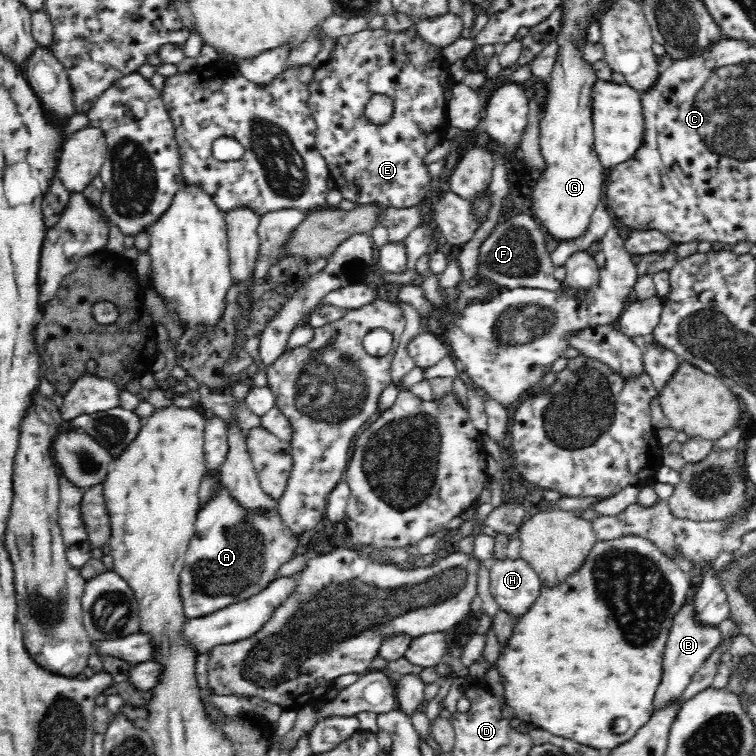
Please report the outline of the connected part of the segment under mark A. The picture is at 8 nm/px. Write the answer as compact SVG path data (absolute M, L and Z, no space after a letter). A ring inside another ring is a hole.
M222 487L220 495L213 494L199 509L195 520L194 536L189 542L178 582L182 613L188 619L206 616L262 592L276 578L280 566L293 558L299 549L299 538L282 530L282 519L278 518L277 510L262 516L247 514L230 498L226 487Z

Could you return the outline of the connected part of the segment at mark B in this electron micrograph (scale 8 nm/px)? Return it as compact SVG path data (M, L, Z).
M692 600L673 616L673 625L670 629L665 651L663 654L663 674L661 684L654 695L653 716L658 710L664 710L676 702L682 701L688 684L698 669L708 660L712 651L721 644L723 637L718 627L702 627L692 619Z

